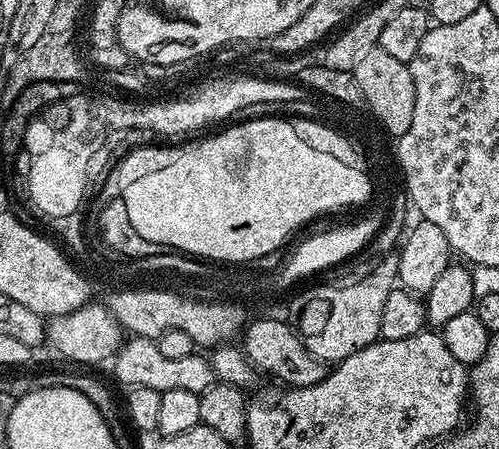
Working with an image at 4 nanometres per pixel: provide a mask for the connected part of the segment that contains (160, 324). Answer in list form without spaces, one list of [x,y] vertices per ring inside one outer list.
[[[125,289],[112,291],[109,307],[117,318],[119,327],[135,336],[157,338],[169,330],[182,330],[193,338],[197,346],[203,344],[207,350],[226,345],[240,335],[245,328],[245,319],[238,303],[214,303],[210,300],[194,300],[179,290],[165,289]]]

